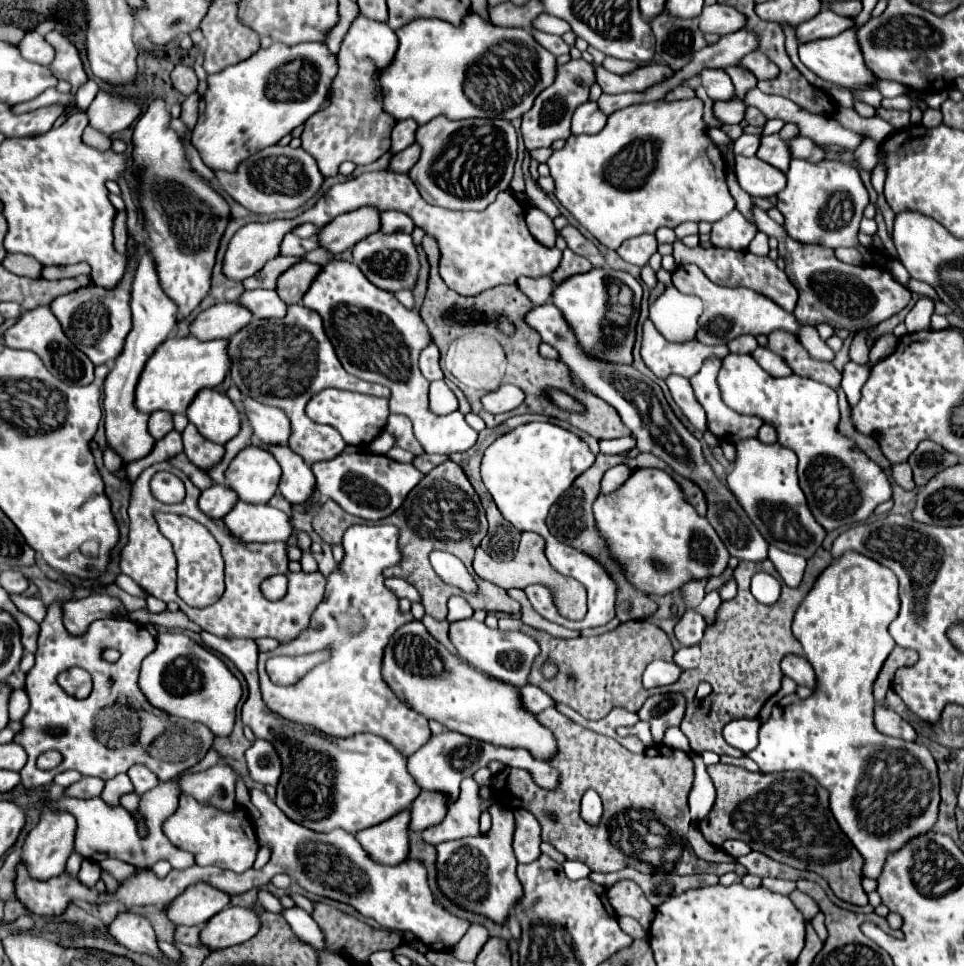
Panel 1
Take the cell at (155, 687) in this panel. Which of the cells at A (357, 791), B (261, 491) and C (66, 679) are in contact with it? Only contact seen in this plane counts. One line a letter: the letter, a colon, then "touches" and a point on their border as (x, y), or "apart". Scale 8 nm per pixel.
A: touches (208, 648)
B: apart
C: apart

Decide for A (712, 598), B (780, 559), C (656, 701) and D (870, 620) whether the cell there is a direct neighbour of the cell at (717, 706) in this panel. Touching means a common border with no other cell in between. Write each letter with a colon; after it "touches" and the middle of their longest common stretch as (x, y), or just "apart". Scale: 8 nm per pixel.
A: touches (715, 614)
B: touches (800, 580)
C: touches (685, 707)
D: touches (799, 605)

